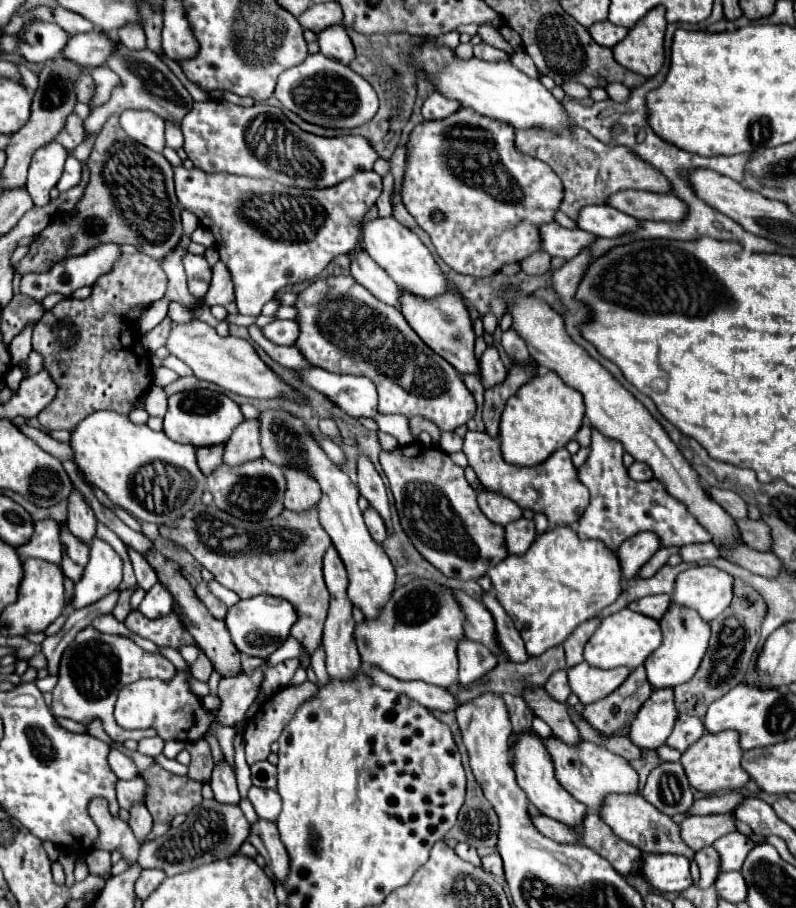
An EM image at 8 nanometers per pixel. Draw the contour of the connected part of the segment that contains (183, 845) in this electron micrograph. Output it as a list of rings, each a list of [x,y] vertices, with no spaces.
[[[215,798],[203,800],[187,814],[187,820],[179,828],[171,828],[163,838],[141,844],[137,862],[141,868],[159,868],[167,872],[167,876],[175,876],[179,872],[235,854],[247,840],[249,830],[251,828],[237,804],[221,804]]]

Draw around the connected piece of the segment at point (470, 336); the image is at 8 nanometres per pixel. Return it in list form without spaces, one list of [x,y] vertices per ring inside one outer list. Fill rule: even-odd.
[[[447,292],[437,300],[421,300],[411,294],[401,296],[401,312],[409,326],[419,334],[419,338],[441,358],[445,358],[459,374],[479,374],[479,360],[475,356],[475,334],[473,324],[465,306],[465,298],[457,292]]]

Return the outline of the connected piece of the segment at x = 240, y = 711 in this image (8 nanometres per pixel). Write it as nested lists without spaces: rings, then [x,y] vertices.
[[[259,666],[253,672],[243,672],[241,676],[219,680],[221,708],[219,708],[217,720],[221,724],[233,726],[237,722],[243,722],[247,708],[253,704],[253,700],[257,698],[261,690],[263,670],[265,668]]]

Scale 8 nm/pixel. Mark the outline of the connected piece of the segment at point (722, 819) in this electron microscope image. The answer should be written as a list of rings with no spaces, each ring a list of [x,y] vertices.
[[[733,812],[727,814],[709,814],[709,816],[689,816],[681,822],[681,836],[685,844],[693,850],[711,846],[717,838],[735,832],[737,818]]]

